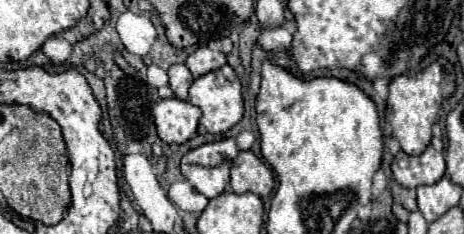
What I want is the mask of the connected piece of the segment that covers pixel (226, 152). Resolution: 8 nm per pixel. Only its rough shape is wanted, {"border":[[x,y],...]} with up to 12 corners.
{"border":[[235,138],[203,144],[181,158],[181,174],[215,198],[229,184]]}

